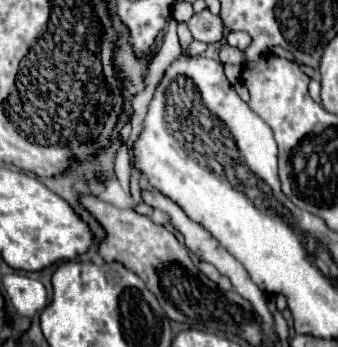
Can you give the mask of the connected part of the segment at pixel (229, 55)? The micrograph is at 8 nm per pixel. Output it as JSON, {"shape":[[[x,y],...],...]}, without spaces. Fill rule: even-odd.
{"shape":[[[223,44],[221,50],[219,50],[219,60],[223,64],[243,64],[245,58],[243,58],[243,52],[239,48],[231,48],[229,44]]]}

